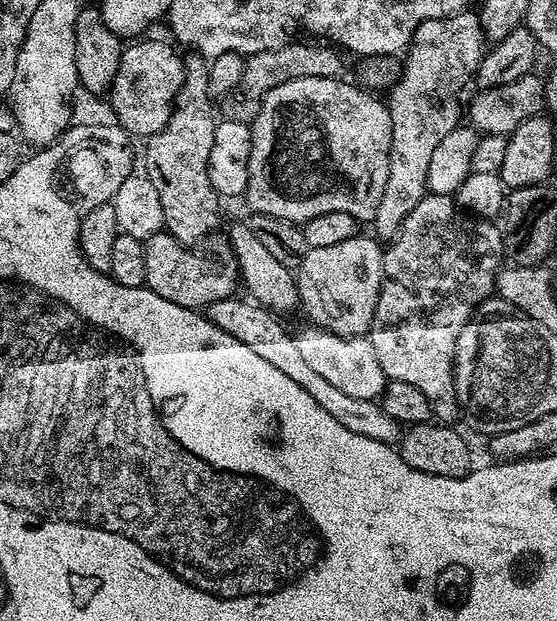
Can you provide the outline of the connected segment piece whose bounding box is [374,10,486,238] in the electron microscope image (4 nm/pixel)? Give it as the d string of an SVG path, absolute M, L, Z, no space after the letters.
M465 10L441 20L427 20L416 27L406 52L408 61L402 64L398 83L386 96L392 141L386 190L382 190L382 202L378 202L374 221L377 237L395 236L406 214L410 214L410 210L414 210L414 206L418 206L420 199L428 192L430 158L438 142L458 127L459 120L456 119L459 116L461 119L462 112L456 109L456 99L468 80L470 84L475 77L485 51L486 37L475 11Z

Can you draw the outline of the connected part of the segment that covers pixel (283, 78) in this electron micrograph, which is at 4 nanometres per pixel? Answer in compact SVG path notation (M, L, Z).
M285 42L280 48L264 50L245 59L242 82L238 82L236 89L219 101L218 108L223 119L250 122L258 114L260 104L270 94L270 90L282 86L282 82L290 82L294 78L339 77L343 73L340 71L343 70L344 64L336 54L335 47L322 48L312 44L292 43Z

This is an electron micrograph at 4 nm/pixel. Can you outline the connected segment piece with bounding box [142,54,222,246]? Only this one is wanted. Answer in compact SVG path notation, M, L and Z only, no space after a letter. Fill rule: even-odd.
M195 54L185 55L183 61L184 85L180 87L176 105L163 130L147 137L142 172L154 182L154 190L158 190L165 229L179 244L196 246L207 241L220 224L222 197L210 186L208 174L210 145L214 142L218 116L208 87L209 61Z

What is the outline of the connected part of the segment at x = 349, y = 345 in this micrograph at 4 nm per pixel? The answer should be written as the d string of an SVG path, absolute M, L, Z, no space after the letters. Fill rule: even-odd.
M307 326L295 333L298 350L304 360L326 382L331 382L342 390L342 394L350 394L350 398L366 398L376 400L384 395L386 377L382 366L378 366L378 357L374 355L374 346L364 336L339 336L327 332L325 328Z

